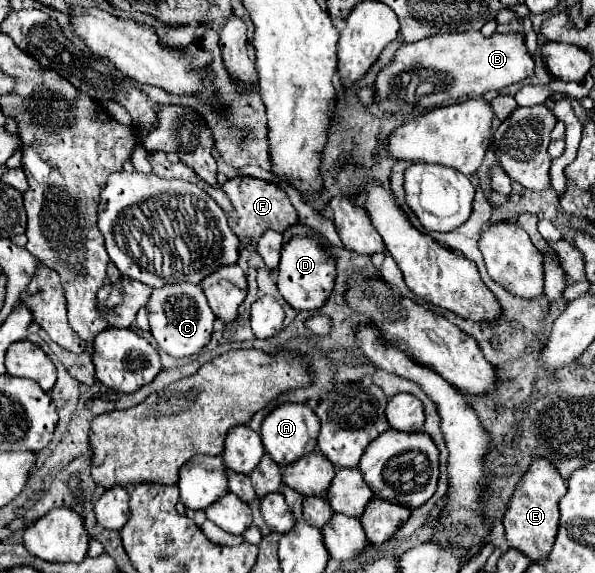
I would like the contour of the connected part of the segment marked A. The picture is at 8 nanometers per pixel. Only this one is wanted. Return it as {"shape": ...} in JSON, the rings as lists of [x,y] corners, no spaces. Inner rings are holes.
{"shape":[[[285,403],[275,407],[263,421],[261,425],[261,439],[263,439],[263,447],[267,451],[267,455],[271,455],[271,459],[275,459],[275,463],[279,463],[279,467],[291,465],[295,463],[299,457],[309,455],[317,449],[317,435],[319,435],[319,427],[321,421],[315,415],[313,409],[309,409],[307,405],[299,405],[299,403]]]}

